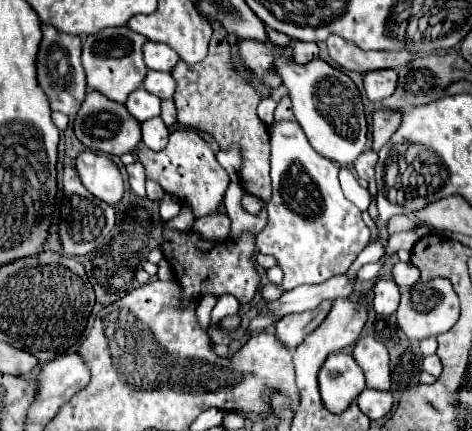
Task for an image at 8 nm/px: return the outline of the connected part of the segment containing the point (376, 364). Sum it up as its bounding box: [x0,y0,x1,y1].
[354,337,390,391]

